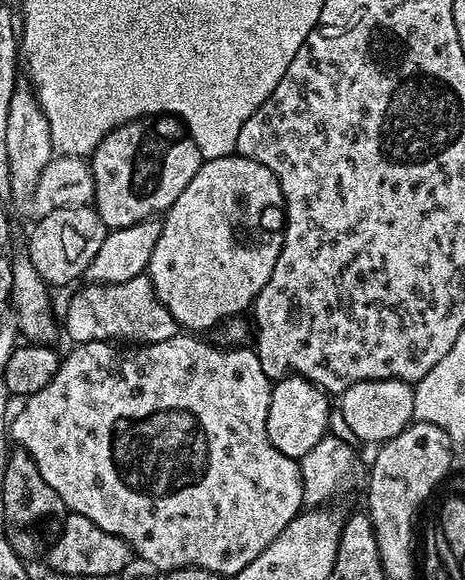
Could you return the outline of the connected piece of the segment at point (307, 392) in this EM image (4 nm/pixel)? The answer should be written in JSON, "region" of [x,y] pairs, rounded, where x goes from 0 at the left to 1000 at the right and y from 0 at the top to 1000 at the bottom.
{"region":[[[615,648],[585,660],[578,674],[578,709],[574,710],[574,752],[600,779],[619,790],[649,791],[682,767],[701,760],[712,703],[708,686],[656,648]]]}

